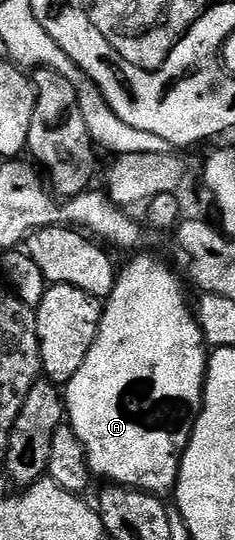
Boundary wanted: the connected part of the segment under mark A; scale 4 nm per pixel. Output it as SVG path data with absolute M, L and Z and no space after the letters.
M139 255L132 263L127 263L124 267L122 264L121 270L115 276L115 288L106 296L103 320L99 322L99 332L85 357L85 365L81 365L81 369L77 369L77 373L65 385L65 415L85 449L92 476L104 475L112 484L152 493L170 492L179 479L179 460L183 457L187 442L191 440L191 428L195 426L199 410L203 408L203 383L207 380L209 358L208 348L203 341L203 330L199 328L199 320L193 314L192 304L187 304L187 291L183 288L184 280L180 272L170 262L168 263L155 255Z

